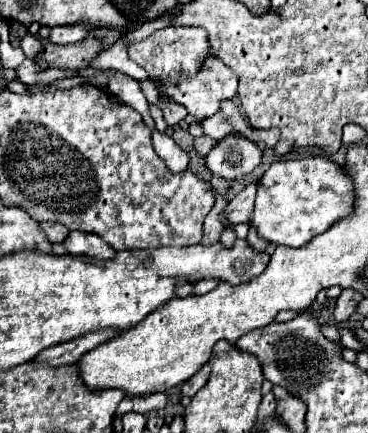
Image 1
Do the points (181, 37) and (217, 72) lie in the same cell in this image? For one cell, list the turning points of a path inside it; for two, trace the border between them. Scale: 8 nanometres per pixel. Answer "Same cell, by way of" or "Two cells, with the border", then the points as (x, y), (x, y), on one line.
Two cells, with the border (154, 82), (176, 83), (180, 80), (192, 79), (194, 76), (197, 76), (208, 54), (211, 53)

